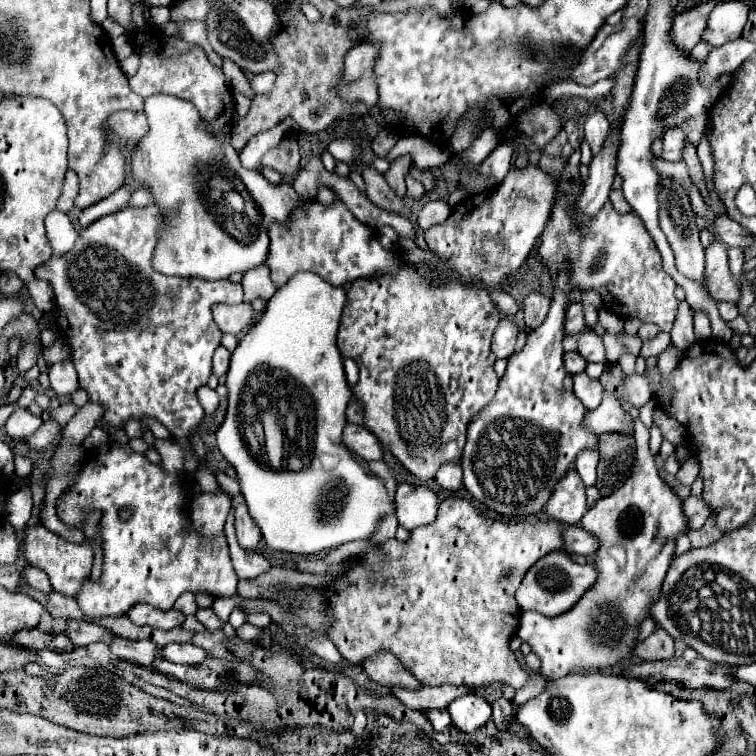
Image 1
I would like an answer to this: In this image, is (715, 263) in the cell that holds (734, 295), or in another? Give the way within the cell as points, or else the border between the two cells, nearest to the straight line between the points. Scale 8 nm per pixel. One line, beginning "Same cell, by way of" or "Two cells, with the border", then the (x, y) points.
Same cell, by way of (721, 270)

